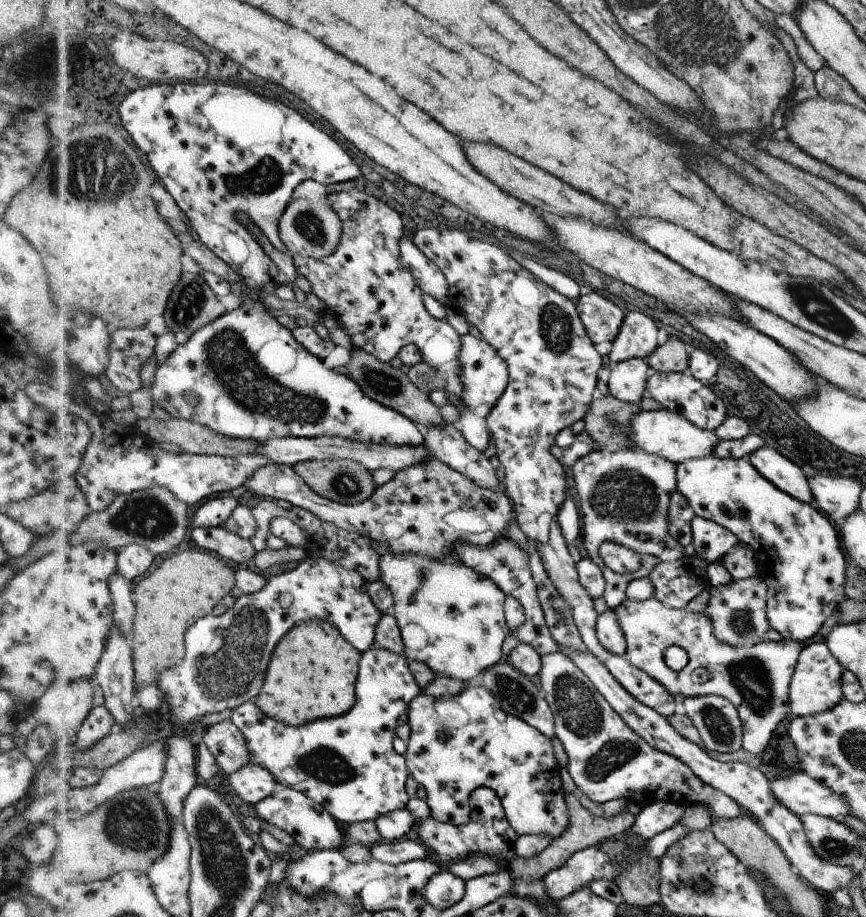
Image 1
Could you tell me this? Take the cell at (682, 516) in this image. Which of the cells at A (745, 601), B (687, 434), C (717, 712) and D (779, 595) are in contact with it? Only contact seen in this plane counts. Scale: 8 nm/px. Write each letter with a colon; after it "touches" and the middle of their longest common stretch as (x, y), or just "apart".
A: apart
B: apart
C: apart
D: touches (687, 501)

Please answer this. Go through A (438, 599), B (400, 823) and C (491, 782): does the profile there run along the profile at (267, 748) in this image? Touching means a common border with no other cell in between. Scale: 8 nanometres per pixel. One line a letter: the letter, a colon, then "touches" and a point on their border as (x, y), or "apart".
A: touches (406, 657)
B: touches (389, 811)
C: touches (407, 763)

